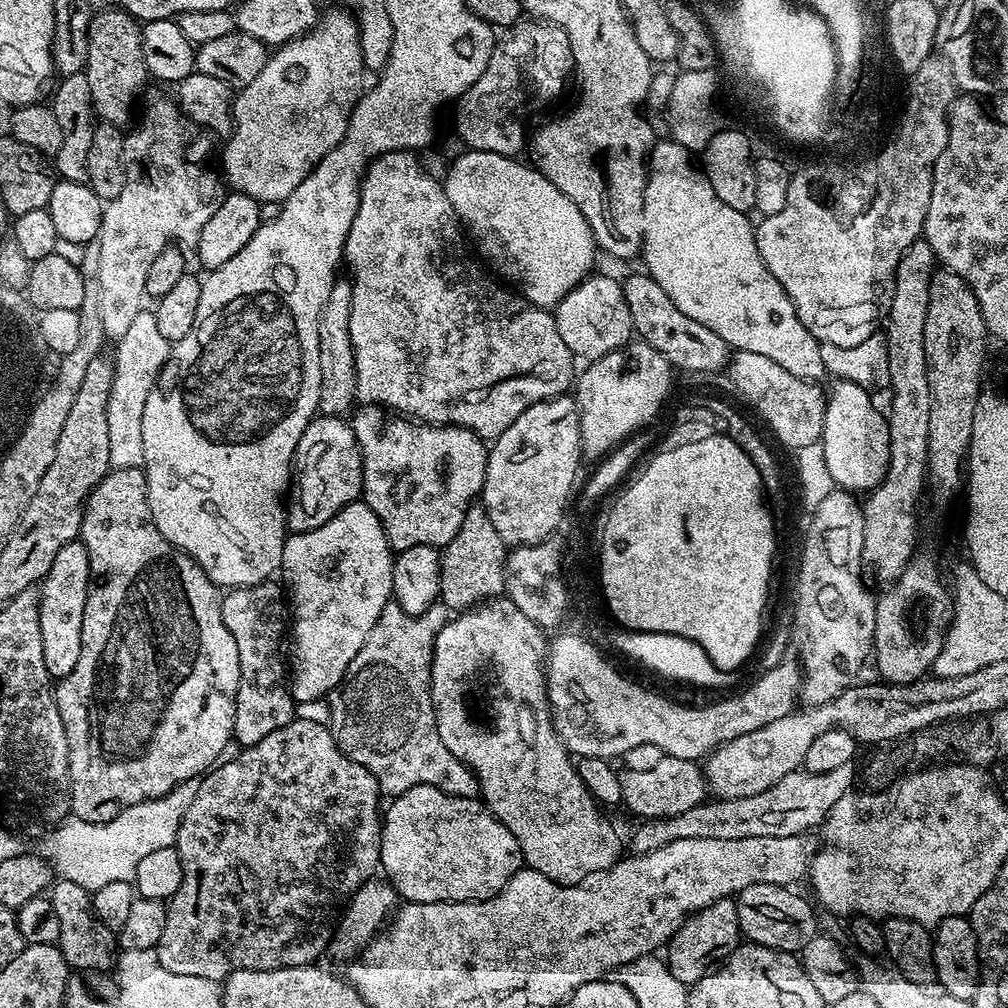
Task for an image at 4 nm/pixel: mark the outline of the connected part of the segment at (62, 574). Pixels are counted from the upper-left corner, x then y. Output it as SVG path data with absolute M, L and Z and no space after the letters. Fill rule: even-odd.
M73 542L62 546L62 550L58 550L50 570L38 585L38 622L42 628L42 658L46 662L49 676L53 678L70 674L70 670L74 670L74 665L78 663L78 650L82 650L82 614L86 610L88 585L91 578L88 551L83 543Z

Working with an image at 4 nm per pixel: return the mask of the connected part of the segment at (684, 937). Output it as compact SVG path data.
M735 899L716 900L713 904L706 905L699 912L689 916L668 940L666 963L669 972L682 984L687 986L697 984L700 979L708 975L713 965L728 957L741 940L742 933Z

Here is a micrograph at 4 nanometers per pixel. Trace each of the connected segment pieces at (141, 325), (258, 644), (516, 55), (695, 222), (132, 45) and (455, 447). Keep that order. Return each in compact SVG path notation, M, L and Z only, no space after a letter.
M143 308L130 324L126 334L120 336L113 359L115 370L110 398L107 402L109 423L110 460L112 468L137 468L143 465L142 415L150 390L156 384L157 375L164 368L171 345L157 328L155 313Z
M270 579L249 588L225 591L222 596L222 618L226 622L226 630L234 634L240 667L234 740L246 748L262 742L266 734L286 726L294 718L290 672L284 669L284 640L286 644L290 608L286 603L285 589L276 583L275 579Z
M521 18L503 33L504 36L492 45L490 62L482 70L482 78L474 82L459 101L460 113L456 116L456 132L465 140L469 149L477 152L497 152L503 156L515 157L516 152L525 151L524 116L540 112L551 100L564 92L564 83L573 75L572 45L563 28L541 18Z
M671 138L657 139L650 149L644 209L640 211L644 226L643 267L654 278L654 282L658 282L658 286L670 294L670 302L674 302L674 306L678 306L686 318L694 318L694 322L710 326L714 334L728 343L729 349L766 354L766 358L778 362L782 370L790 370L790 374L803 380L819 381L819 376L824 376L826 371L817 351L818 342L814 334L802 326L784 288L762 262L753 221L748 221L749 217L745 213L726 206L726 202L714 194L714 186L710 186L707 176L692 158L691 151Z
M116 6L97 11L88 22L86 75L90 82L92 110L103 123L113 124L121 130L133 123L132 107L135 106L144 83L149 83L150 80L142 54L141 31L141 25Z
M379 407L358 408L351 413L350 423L364 467L363 503L374 510L378 522L382 522L389 546L397 553L410 550L410 546L443 549L452 541L454 534L458 534L462 518L466 518L468 509L483 493L489 445L469 428L459 428L456 424L429 424L416 418L387 420Z

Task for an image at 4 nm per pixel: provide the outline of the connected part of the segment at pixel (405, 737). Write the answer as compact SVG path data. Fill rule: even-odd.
M389 602L382 610L374 630L370 630L370 638L362 642L362 650L350 662L344 672L344 680L327 697L330 718L328 724L336 745L354 762L366 766L370 774L378 782L381 793L385 797L400 796L410 786L429 784L451 796L477 799L480 796L480 781L476 773L463 760L454 758L446 746L442 746L442 738L438 738L436 714L432 710L432 647L436 635L450 619L450 609L443 602L437 602L422 614L411 616L406 614L394 602Z

